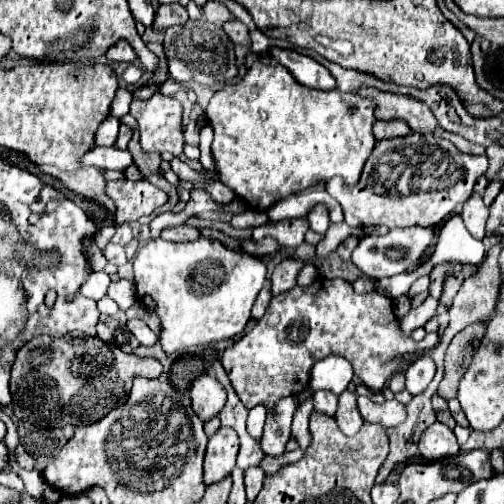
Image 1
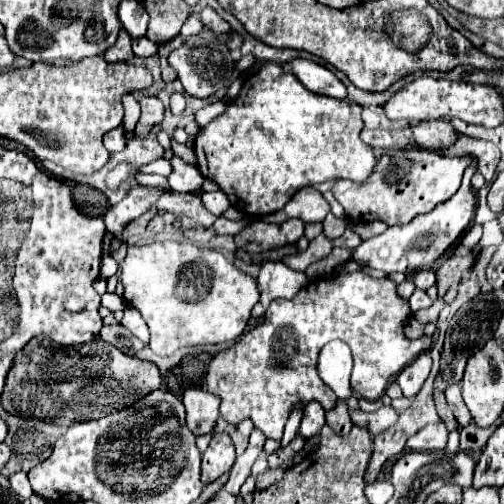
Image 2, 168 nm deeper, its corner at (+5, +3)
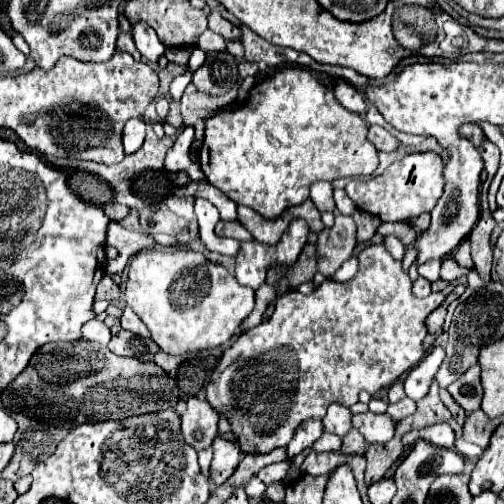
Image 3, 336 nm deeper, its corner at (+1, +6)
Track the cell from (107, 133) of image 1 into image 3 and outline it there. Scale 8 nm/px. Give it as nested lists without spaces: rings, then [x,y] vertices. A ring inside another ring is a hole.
[[[131,118],[125,128],[123,128],[123,148],[125,148],[125,154],[133,154],[141,148],[143,140],[145,140],[145,128],[147,124],[141,120],[141,118]]]

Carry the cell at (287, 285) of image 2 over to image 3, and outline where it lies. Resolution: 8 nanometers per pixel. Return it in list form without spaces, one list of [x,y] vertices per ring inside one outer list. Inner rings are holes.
[[[263,284],[257,292],[255,292],[255,308],[253,308],[253,314],[251,318],[245,320],[245,326],[241,330],[249,330],[249,328],[255,328],[257,324],[261,324],[261,318],[269,306],[269,302],[277,298],[277,288],[275,286],[269,286],[269,284]]]

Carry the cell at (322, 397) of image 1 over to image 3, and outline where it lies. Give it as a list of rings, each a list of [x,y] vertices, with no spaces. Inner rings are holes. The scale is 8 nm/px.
[[[309,418],[309,420],[301,422],[301,426],[297,428],[293,440],[287,444],[287,458],[295,458],[299,452],[313,446],[313,442],[321,434],[323,434],[323,422],[319,418]]]

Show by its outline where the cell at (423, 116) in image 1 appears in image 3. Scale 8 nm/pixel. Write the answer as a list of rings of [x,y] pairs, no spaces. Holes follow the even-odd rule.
[[[463,124],[463,126],[459,128],[459,136],[467,138],[467,140],[473,142],[475,146],[479,146],[481,140],[483,140],[483,132],[481,132],[481,128],[479,128],[477,124]]]

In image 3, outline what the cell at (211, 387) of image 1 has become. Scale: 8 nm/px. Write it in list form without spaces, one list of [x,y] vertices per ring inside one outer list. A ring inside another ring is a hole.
[[[191,396],[187,400],[187,410],[181,414],[181,432],[185,442],[195,450],[203,450],[211,446],[213,438],[217,436],[219,412],[205,400]]]

